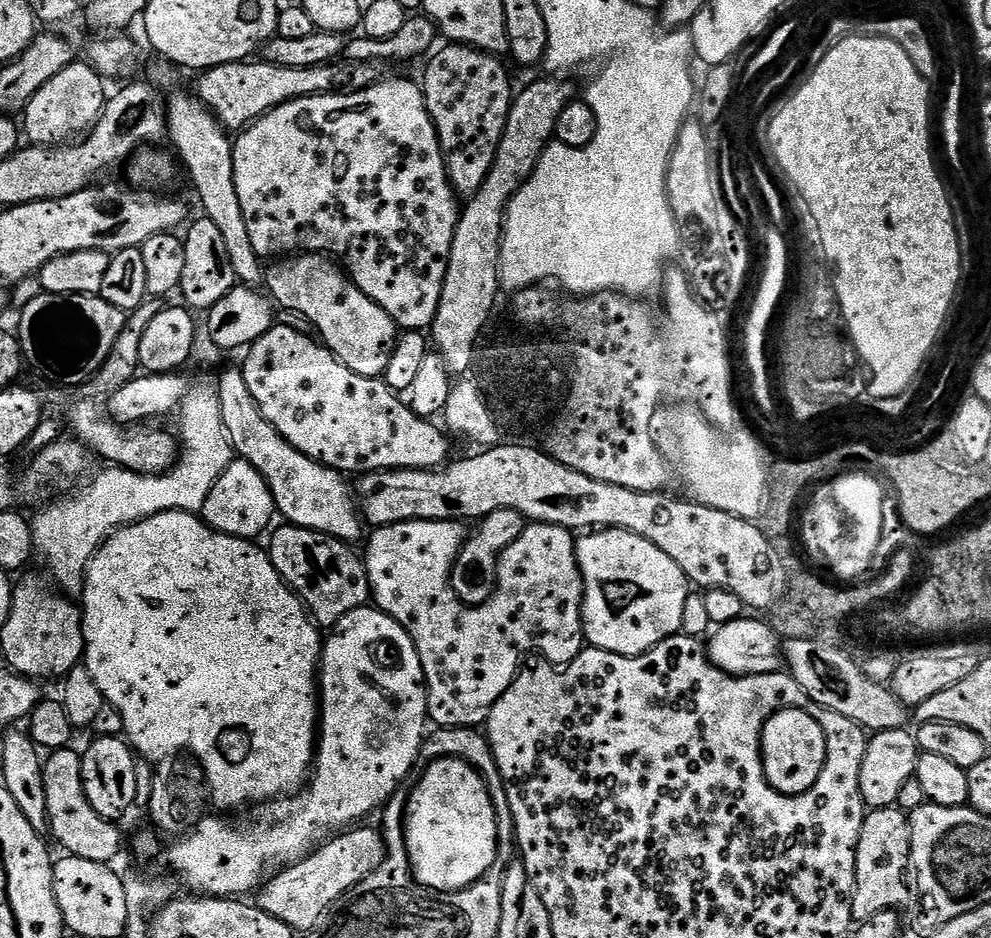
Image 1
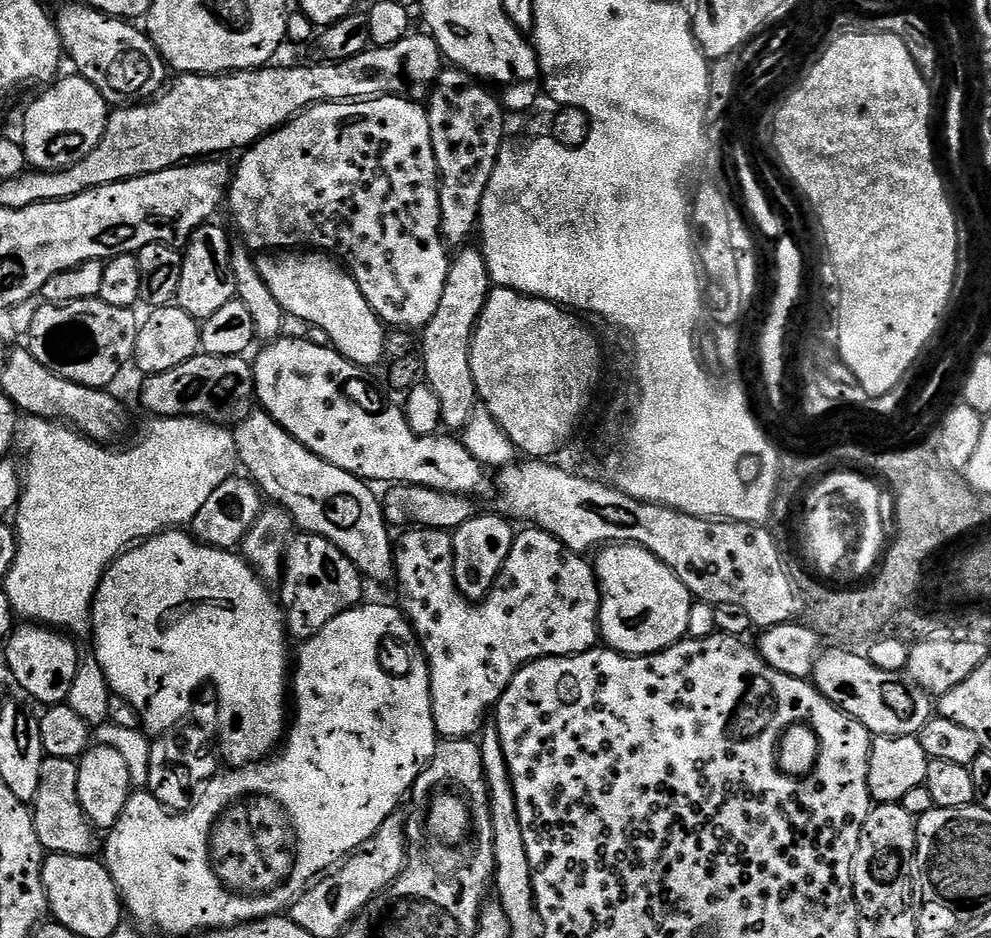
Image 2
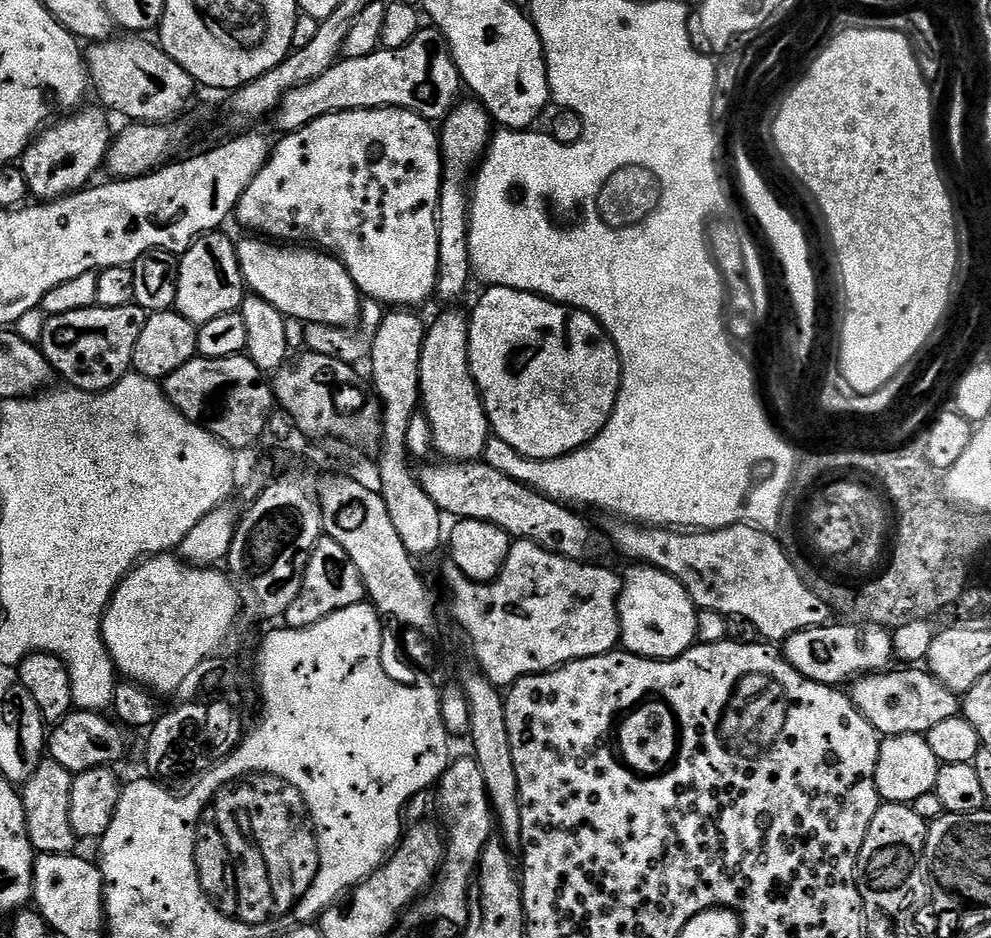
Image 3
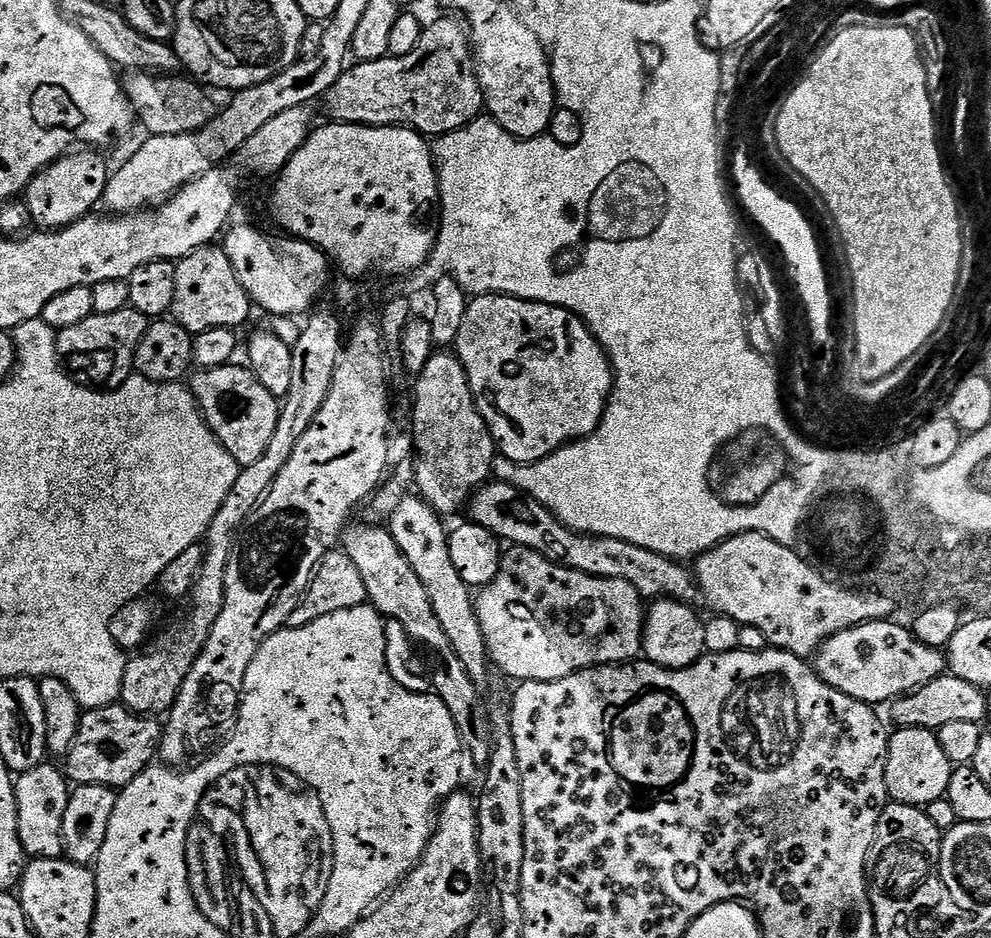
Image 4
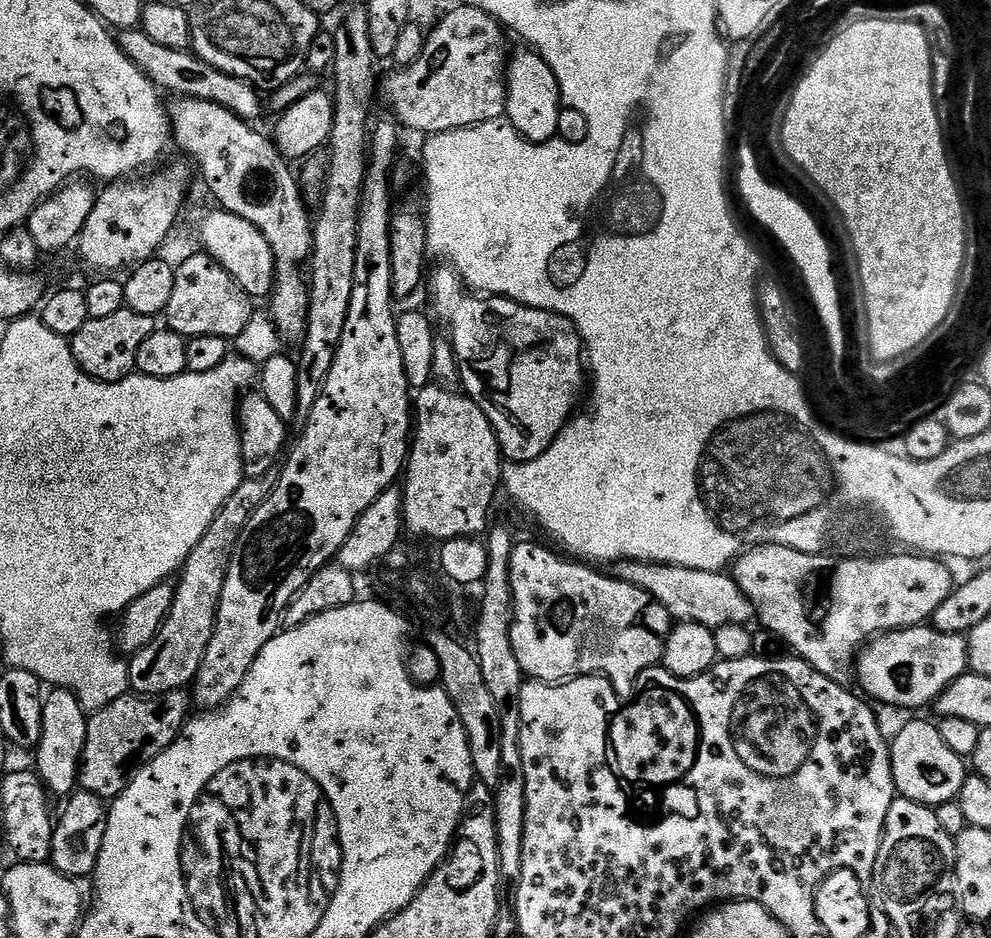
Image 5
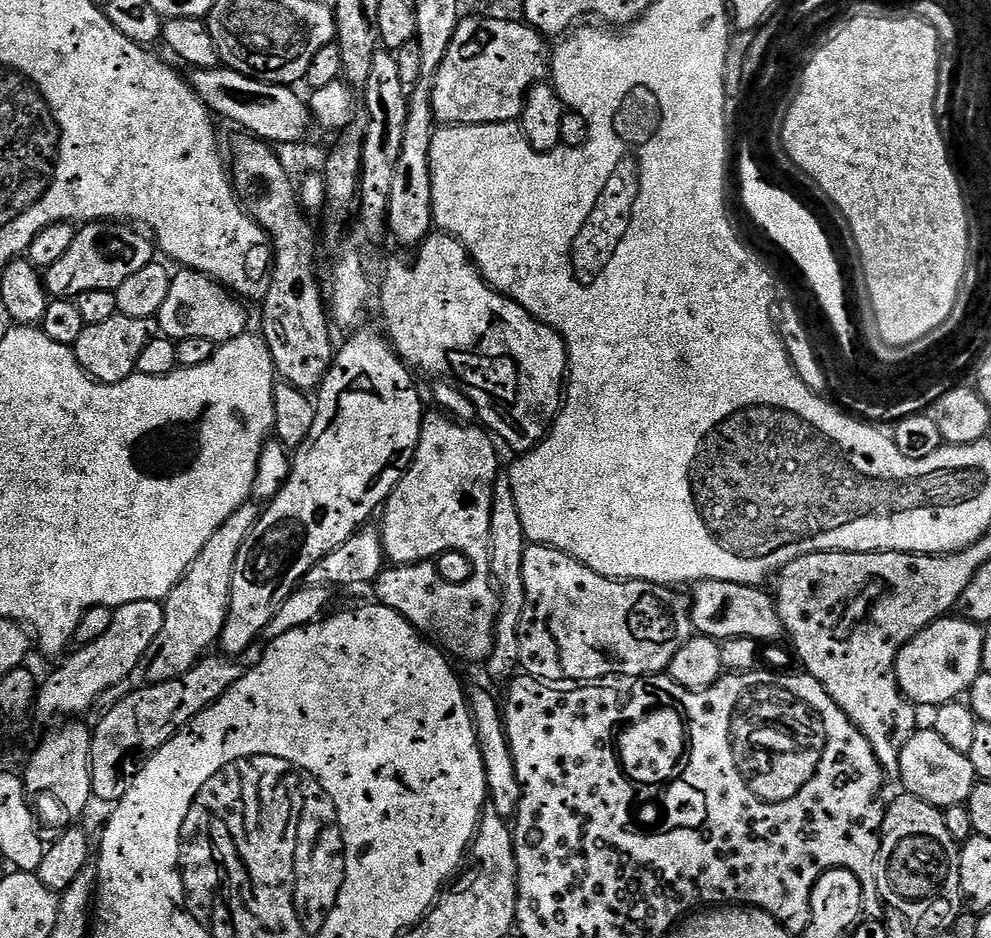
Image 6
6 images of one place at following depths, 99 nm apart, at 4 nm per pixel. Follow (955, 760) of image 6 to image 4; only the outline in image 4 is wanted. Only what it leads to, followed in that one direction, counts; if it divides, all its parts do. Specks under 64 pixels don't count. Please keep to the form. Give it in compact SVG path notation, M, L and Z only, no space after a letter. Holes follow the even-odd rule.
M900 728L891 733L886 758L886 786L888 795L897 804L927 806L948 795L950 774L954 765L946 758L931 728Z

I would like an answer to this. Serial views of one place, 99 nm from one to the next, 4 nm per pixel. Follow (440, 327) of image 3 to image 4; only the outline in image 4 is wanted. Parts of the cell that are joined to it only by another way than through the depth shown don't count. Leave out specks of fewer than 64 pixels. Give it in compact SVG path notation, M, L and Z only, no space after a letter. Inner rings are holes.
M448 350L433 351L426 366L415 377L416 401L412 404L412 440L416 443L416 488L415 491L441 517L448 518L451 512L471 501L473 492L482 484L489 483L492 464L498 449L488 429L488 423L476 408L476 398L468 385L468 375L460 357Z

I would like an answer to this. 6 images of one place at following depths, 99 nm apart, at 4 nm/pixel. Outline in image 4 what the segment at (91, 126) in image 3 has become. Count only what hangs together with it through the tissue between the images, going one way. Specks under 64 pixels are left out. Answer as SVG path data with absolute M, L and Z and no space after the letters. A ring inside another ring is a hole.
M72 150L60 156L50 166L46 166L28 183L26 189L26 203L31 223L40 230L55 230L65 228L81 220L83 216L93 211L95 204L99 205L104 199L104 191L108 185L110 167L104 161L105 153L100 150Z

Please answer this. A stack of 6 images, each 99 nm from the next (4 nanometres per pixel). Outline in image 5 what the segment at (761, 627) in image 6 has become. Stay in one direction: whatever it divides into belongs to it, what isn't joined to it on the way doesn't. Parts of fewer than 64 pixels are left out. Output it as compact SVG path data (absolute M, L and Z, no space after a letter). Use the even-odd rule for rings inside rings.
M617 560L611 565L610 575L616 580L630 582L630 586L638 586L638 590L646 590L646 594L666 606L666 610L676 622L701 624L715 630L722 626L748 626L754 620L751 602L746 598L746 594L742 594L735 579L724 572L694 570L686 566L641 560Z

